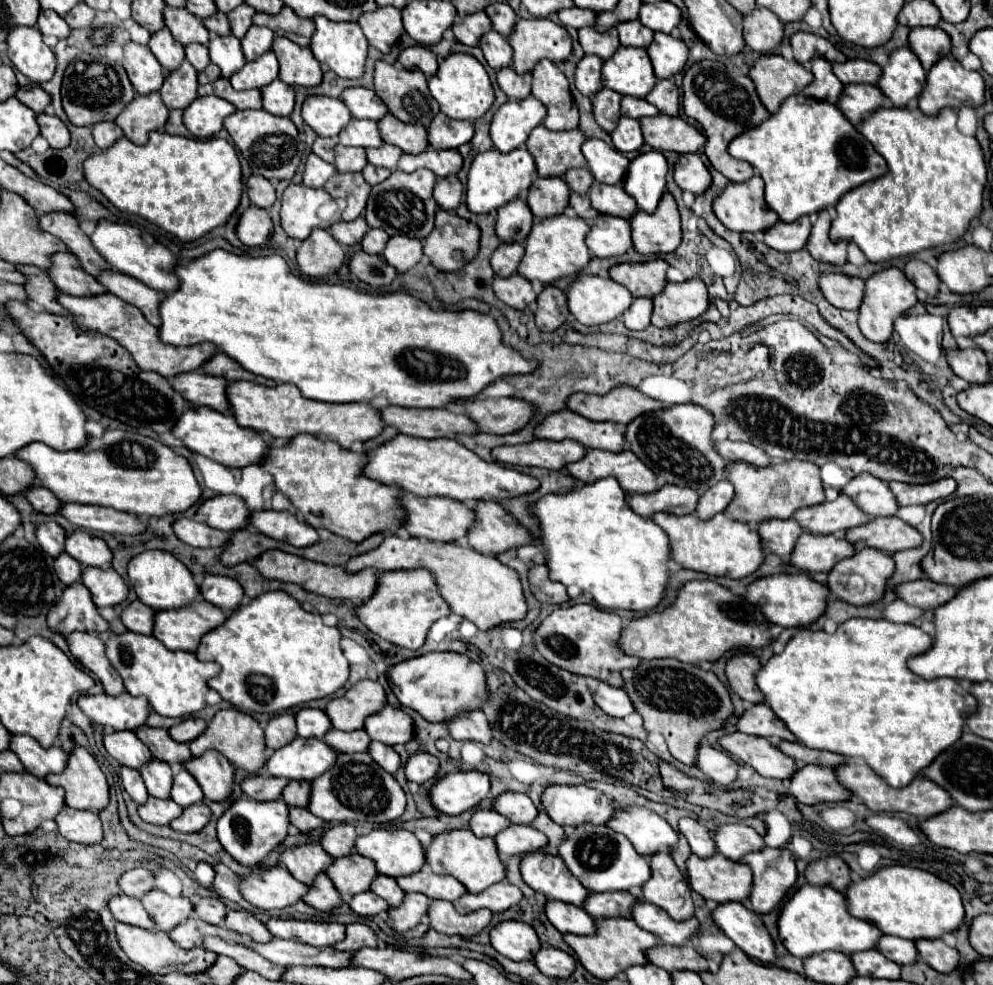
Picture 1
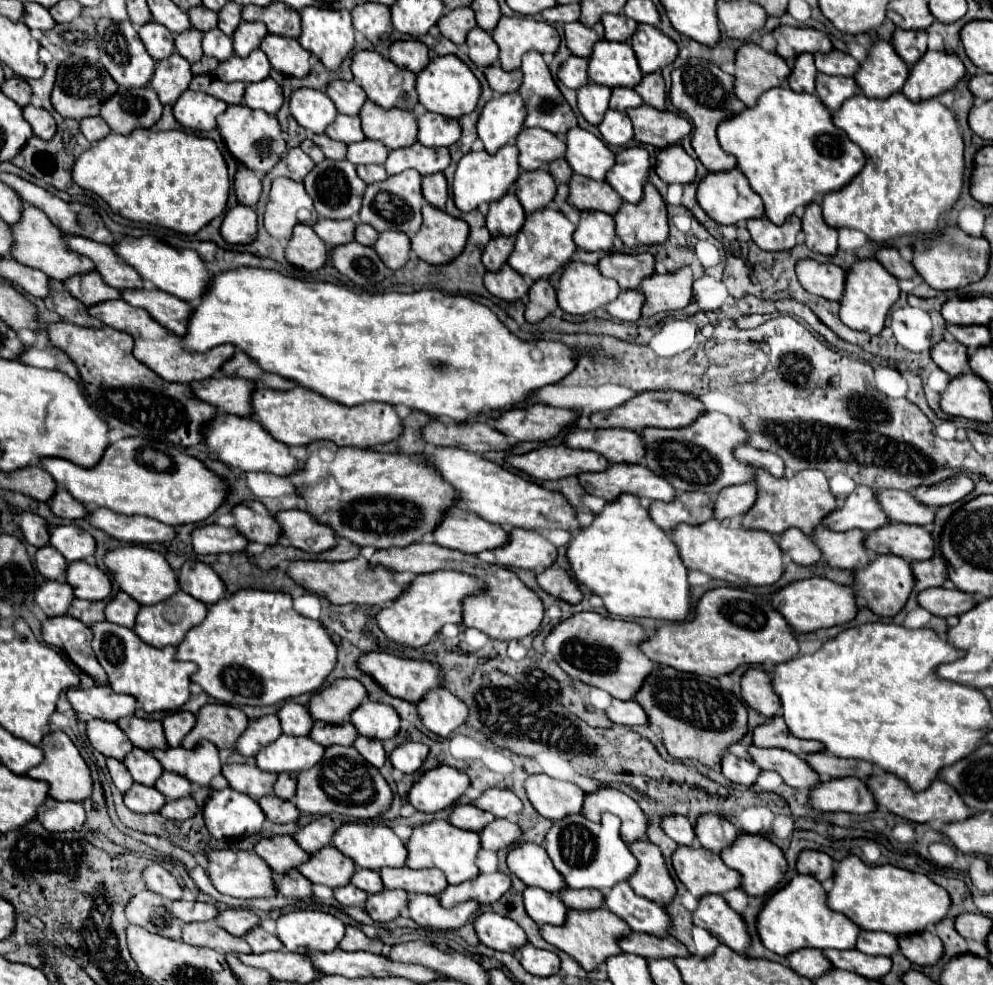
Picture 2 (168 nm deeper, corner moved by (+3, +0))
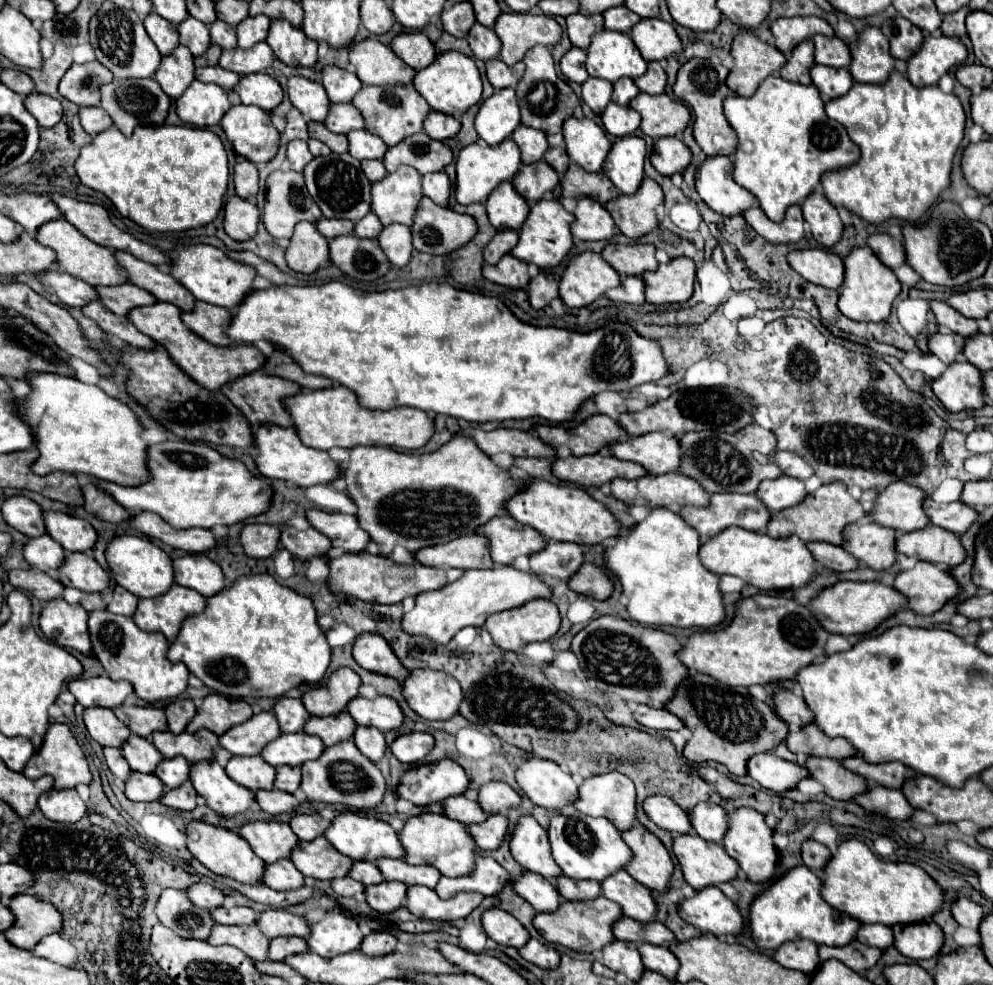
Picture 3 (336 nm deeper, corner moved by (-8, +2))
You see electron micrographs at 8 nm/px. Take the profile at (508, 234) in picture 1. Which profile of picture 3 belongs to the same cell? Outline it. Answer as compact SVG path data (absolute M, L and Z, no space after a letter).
M511 182L501 184L501 188L497 188L497 192L493 192L493 196L487 200L487 214L497 230L519 230L525 224L529 210L529 202L515 192Z

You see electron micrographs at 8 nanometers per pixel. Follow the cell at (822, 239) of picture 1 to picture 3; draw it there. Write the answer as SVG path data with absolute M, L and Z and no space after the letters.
M821 188L809 194L809 198L801 204L801 210L803 210L805 222L811 228L813 238L819 244L823 244L825 248L833 248L841 240L843 222L837 210L833 208L833 204L829 204L829 200L825 198Z

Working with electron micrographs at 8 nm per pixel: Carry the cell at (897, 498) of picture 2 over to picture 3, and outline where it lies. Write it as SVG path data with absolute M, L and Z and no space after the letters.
M927 498L927 500L923 500L923 508L925 508L925 514L931 520L931 524L941 526L949 532L955 532L957 536L961 536L977 518L977 512L969 506L965 506L963 502L939 504L939 502L933 502L931 498Z

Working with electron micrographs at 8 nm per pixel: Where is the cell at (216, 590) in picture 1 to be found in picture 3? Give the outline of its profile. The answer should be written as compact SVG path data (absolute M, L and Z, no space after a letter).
M187 554L183 558L173 560L173 570L177 570L177 584L185 588L193 588L205 598L215 596L225 588L225 576L213 560L207 556Z

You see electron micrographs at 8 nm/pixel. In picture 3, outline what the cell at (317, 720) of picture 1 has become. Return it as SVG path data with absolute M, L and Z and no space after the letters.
M279 698L273 708L273 714L281 726L281 732L301 732L307 720L311 718L303 702L295 698Z

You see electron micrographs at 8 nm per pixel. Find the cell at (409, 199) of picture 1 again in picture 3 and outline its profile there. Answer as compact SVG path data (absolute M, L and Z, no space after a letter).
M401 166L385 180L375 182L371 194L371 212L379 216L383 226L393 222L411 226L417 206L423 198L421 174L411 166Z

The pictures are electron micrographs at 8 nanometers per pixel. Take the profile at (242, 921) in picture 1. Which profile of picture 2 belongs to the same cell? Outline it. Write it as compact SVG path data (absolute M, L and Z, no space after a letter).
M254 928L250 930L250 934L244 936L244 940L252 946L252 952L254 954L264 954L264 952L276 952L276 950L282 950L282 942L278 936L274 934L268 934L266 930L260 930L260 928Z

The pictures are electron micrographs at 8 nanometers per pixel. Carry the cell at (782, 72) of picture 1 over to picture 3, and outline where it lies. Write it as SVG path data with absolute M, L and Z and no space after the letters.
M741 32L731 44L735 66L729 72L729 88L739 96L753 96L759 84L785 66L787 58L775 46L759 40L751 32Z

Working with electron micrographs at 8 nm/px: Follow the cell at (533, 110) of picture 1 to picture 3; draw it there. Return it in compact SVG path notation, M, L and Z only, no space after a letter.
M503 88L487 98L475 118L475 130L489 146L497 146L507 140L519 126L521 110L513 88Z

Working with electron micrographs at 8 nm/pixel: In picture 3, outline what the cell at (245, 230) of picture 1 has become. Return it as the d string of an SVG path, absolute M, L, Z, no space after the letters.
M231 196L225 204L225 232L233 240L251 240L257 234L261 214L255 204Z

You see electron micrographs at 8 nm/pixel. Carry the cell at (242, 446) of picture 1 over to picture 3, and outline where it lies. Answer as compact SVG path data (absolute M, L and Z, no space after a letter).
M261 424L253 432L253 446L257 450L255 464L259 472L267 478L289 480L295 486L303 488L303 486L313 486L313 484L327 484L339 476L339 464L331 460L327 452L301 444L293 428L281 428L277 424Z

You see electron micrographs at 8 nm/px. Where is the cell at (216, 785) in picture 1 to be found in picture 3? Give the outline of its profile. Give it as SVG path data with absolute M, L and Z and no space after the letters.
M201 730L195 734L183 732L181 736L173 736L171 732L155 732L151 742L165 758L183 756L191 764L211 762L215 760L217 752L221 750L219 738L213 736L213 732L209 730Z

